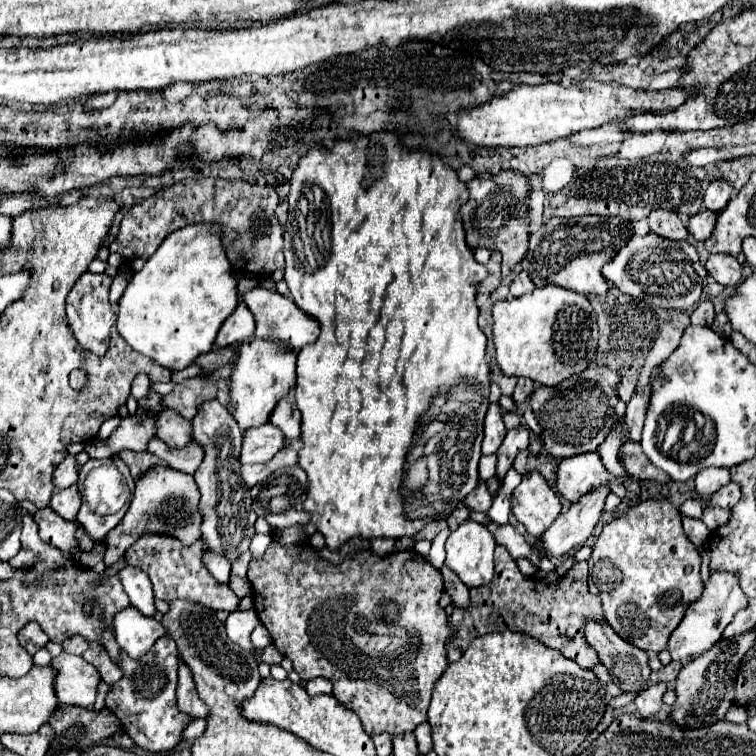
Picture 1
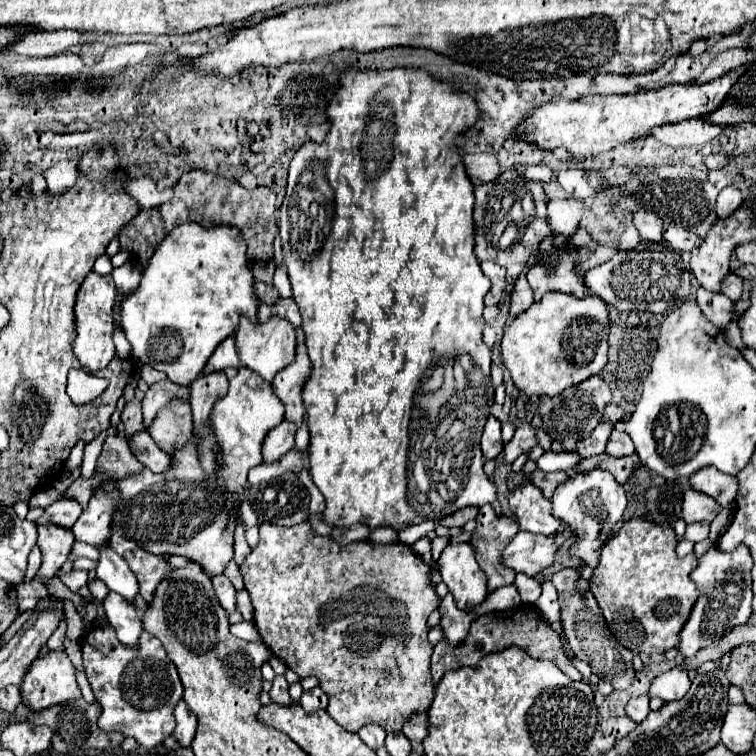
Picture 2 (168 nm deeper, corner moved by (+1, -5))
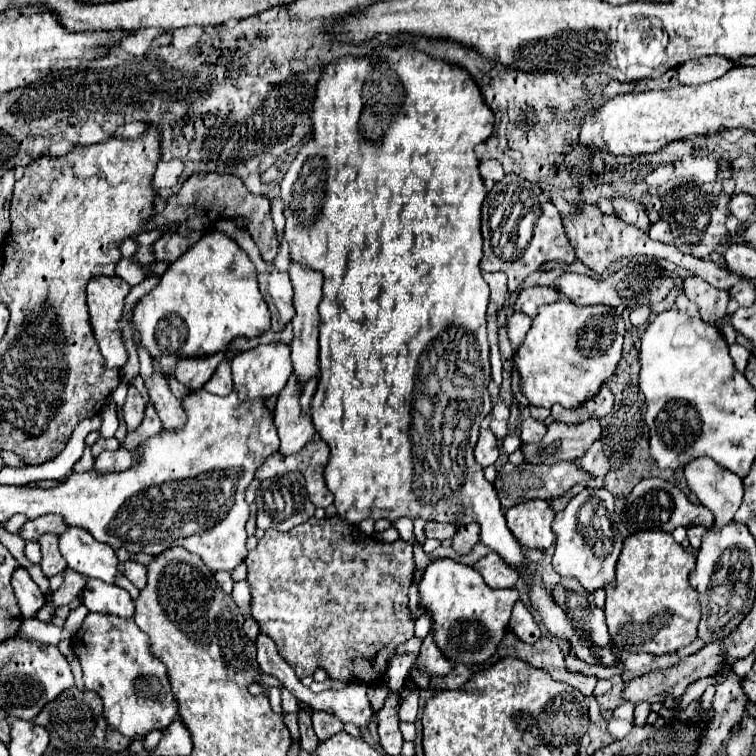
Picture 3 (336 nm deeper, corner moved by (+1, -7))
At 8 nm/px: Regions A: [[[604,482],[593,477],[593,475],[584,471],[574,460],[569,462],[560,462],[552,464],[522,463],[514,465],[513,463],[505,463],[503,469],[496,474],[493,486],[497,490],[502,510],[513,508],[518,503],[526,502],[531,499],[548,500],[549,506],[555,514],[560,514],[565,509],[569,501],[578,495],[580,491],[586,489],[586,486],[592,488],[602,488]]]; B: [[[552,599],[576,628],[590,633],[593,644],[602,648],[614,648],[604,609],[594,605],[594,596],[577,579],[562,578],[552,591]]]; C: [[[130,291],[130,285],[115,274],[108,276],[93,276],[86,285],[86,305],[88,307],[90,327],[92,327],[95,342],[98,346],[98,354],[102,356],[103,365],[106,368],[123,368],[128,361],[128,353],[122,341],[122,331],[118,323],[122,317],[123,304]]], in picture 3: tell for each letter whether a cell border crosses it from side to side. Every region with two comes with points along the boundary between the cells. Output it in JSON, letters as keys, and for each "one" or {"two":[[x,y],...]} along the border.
{"A":{"two":[[586,485],[583,482],[578,482],[563,494],[547,499]]},"B":"one","C":"one"}

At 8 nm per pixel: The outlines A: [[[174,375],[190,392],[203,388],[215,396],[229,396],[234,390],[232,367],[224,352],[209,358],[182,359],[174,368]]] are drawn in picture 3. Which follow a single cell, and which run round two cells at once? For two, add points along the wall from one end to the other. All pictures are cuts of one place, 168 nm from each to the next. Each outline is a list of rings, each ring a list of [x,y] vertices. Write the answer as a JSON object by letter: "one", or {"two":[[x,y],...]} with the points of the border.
{"A":{"two":[[226,359],[215,369],[203,387]]}}

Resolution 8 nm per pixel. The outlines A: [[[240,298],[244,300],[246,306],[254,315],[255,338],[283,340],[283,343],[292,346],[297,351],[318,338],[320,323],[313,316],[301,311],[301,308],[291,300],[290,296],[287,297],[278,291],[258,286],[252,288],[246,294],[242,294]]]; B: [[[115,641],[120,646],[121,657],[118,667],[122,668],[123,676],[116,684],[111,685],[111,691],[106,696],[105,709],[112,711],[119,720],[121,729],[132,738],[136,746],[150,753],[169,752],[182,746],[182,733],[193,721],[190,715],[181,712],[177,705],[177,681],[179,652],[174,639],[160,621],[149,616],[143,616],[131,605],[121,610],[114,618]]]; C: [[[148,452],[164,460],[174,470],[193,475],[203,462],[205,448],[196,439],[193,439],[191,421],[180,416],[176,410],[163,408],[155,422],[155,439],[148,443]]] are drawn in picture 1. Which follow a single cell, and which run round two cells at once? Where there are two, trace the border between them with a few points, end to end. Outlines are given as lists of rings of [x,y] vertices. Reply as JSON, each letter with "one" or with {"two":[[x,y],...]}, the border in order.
{"A":"one","B":{"two":[[167,635],[159,638],[140,658],[133,659],[122,651]]},"C":{"two":[[155,439],[159,439],[169,447],[182,447],[192,439]]}}

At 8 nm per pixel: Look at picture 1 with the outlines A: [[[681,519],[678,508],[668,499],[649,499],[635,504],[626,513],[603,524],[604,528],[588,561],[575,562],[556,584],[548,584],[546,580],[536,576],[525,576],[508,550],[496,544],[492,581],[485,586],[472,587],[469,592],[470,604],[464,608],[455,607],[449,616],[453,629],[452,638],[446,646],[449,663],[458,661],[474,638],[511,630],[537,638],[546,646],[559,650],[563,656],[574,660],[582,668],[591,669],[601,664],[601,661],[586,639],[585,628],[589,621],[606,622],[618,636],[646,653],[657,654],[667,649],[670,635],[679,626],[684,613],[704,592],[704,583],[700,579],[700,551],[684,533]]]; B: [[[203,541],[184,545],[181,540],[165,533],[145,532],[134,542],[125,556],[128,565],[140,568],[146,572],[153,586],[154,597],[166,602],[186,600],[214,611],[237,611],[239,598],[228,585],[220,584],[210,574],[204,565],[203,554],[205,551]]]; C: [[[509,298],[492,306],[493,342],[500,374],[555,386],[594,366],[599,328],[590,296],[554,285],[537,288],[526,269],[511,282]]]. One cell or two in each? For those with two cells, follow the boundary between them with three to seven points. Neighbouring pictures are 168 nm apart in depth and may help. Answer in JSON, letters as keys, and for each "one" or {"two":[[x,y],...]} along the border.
{"A":{"two":[[587,561],[588,574],[586,582],[588,590],[599,599],[606,621]]},"B":"one","C":{"two":[[534,286],[529,292],[516,297],[509,297]]}}

